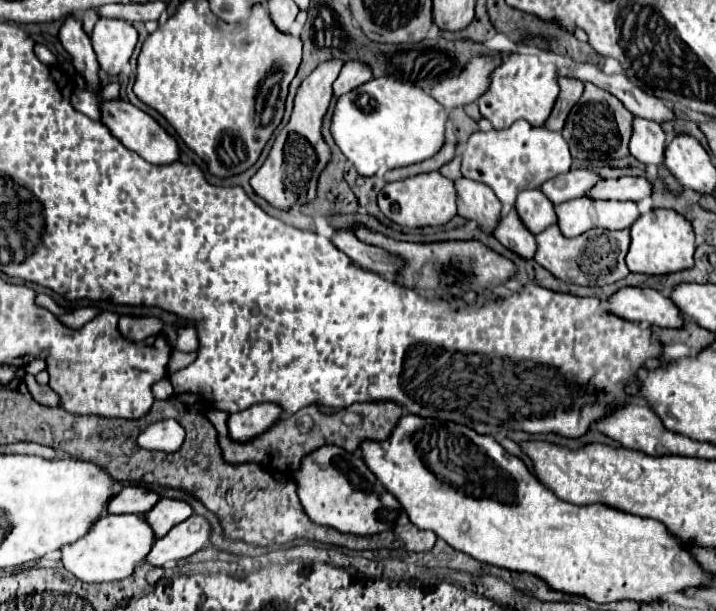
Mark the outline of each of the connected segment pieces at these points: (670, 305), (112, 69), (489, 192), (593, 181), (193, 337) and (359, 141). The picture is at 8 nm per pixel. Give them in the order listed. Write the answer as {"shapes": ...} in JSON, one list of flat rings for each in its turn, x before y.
{"shapes":[[[621,287,607,299,607,311,633,321,649,323,657,327,681,327,681,311,669,297,663,297,655,289,645,287]],[[99,17,91,33,91,43,99,67,109,75,119,75,137,45,137,29,125,19]],[[467,177,455,179,455,189,459,215,465,219,475,219,485,231,493,231,501,215,501,203,493,189]],[[573,169,569,173,563,173,559,177,553,177,551,181,545,181,541,185,541,191,553,201,563,203,573,197,585,195,589,189,593,189,603,177,591,169]],[[183,325,177,329,177,341,175,341,175,349,177,351,183,351,183,353,189,353,189,351,195,351,199,347,199,337,197,337,197,331,191,327,191,325]],[[377,77,339,97,331,135,359,175,375,175,379,165,405,167,433,157,445,141,447,111,423,89,395,77]]]}

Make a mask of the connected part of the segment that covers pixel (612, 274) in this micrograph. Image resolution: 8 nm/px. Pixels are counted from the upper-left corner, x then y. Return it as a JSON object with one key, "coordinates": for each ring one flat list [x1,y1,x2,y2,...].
{"coordinates":[[555,223,549,225,543,233,537,233,535,239,537,239,537,253,533,259,563,281,577,285,607,285,623,279,629,273,625,265,625,253,629,249,629,229,609,231,593,227,583,235,569,239,559,231,559,225]]}

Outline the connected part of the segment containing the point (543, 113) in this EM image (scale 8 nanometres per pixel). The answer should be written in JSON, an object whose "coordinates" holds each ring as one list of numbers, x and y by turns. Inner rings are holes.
{"coordinates":[[509,53,503,57,501,65,491,73,489,89,479,97,481,115,487,117,495,129,505,129,517,119,527,119,531,125,543,125,549,117,553,103,559,95,557,65,543,65,537,57,523,57,521,53]]}

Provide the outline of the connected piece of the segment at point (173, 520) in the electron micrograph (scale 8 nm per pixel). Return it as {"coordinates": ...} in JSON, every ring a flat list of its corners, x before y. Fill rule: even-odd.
{"coordinates":[[159,499,157,505,145,513,145,519,155,531,155,537,163,537,169,533,173,525,185,521,191,515,193,515,193,509,185,501]]}

